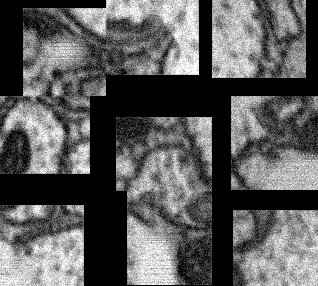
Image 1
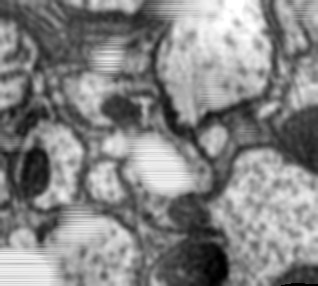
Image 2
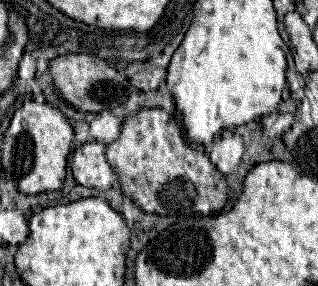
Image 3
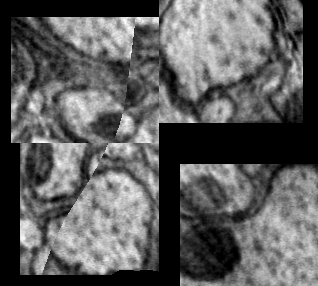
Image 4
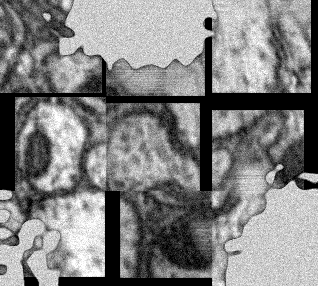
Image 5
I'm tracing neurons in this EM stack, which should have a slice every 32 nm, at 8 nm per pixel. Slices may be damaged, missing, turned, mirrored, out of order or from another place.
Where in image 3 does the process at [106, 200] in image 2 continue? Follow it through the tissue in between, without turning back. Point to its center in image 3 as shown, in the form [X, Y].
[89, 166]

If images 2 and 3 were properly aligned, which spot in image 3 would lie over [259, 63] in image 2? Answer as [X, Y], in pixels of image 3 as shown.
[272, 79]

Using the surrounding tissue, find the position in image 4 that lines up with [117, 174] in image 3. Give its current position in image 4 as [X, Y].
[141, 145]

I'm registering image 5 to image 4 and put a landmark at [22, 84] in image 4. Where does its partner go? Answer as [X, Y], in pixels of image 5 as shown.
[11, 46]

